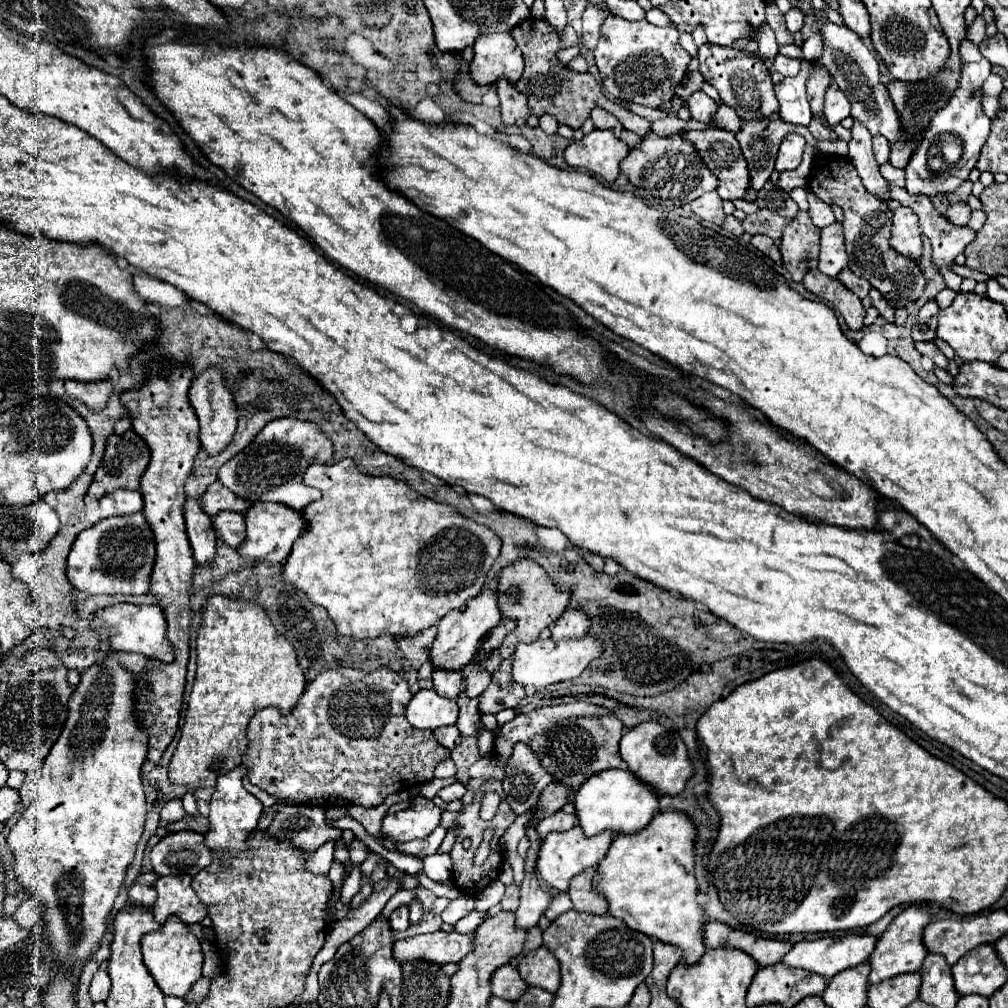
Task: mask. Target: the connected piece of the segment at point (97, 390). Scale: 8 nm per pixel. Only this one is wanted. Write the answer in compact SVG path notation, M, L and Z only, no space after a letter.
M110 378L100 380L100 382L76 382L76 380L66 380L66 394L72 398L84 402L90 410L102 410L104 404L108 402L112 394L112 382Z

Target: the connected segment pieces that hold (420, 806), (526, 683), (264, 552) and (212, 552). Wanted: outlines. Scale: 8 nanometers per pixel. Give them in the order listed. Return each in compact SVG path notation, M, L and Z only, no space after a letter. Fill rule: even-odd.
M414 796L410 808L384 816L382 832L394 842L408 842L412 838L426 838L440 824L440 808L432 800Z
M586 632L584 636L580 638L570 638L570 640L552 640L552 638L546 638L546 640L534 640L530 644L520 644L514 652L514 666L512 666L512 676L518 684L522 684L524 688L536 688L536 690L542 690L550 684L556 684L556 682L564 682L564 680L572 680L572 678L578 678L584 668L600 658L604 652L604 644L600 642L598 636Z
M256 502L248 512L246 512L246 540L236 548L240 556L250 558L250 560L268 560L268 562L286 562L292 544L306 532L308 522L304 520L304 514L286 506L286 504L276 504L276 502Z
M196 498L186 500L184 520L186 520L186 532L194 552L194 560L198 564L210 562L216 556L216 530L212 526L212 518L204 514Z

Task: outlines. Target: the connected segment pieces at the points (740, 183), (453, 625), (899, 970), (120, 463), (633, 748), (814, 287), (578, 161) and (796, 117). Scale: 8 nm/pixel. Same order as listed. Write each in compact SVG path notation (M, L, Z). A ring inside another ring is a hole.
M708 128L708 130L682 132L682 138L696 148L696 152L704 160L706 168L720 180L720 186L718 186L716 192L722 200L736 200L736 198L744 196L744 190L748 190L748 170L746 170L746 162L744 162L742 150L740 150L734 134Z
M484 586L482 592L468 600L466 610L452 610L448 612L438 626L438 636L434 640L434 646L430 650L430 658L434 668L444 668L444 670L462 670L474 656L480 644L480 638L494 628L502 620L502 612L498 606L498 590L494 586Z
M910 906L910 908L906 908L904 912L900 912L894 918L894 922L888 926L888 930L880 936L872 956L868 960L870 966L872 966L872 972L870 972L870 982L872 984L888 980L888 978L894 978L894 976L904 974L904 972L920 970L924 958L928 956L928 950L926 950L924 940L922 940L922 932L924 932L926 924L930 922L930 918L932 916L922 906Z
M134 430L124 432L122 436L110 434L106 440L104 458L94 474L94 482L100 484L102 494L114 488L136 490L140 478L150 462L150 448Z
M656 720L642 722L626 730L620 742L620 754L622 754L622 760L628 764L628 770L634 772L638 778L642 778L646 784L654 786L660 796L680 794L686 782L694 776L694 766L680 734L674 730L666 730Z
M810 270L804 276L804 288L824 302L830 302L842 316L850 330L860 330L864 320L864 306L856 294L852 294L838 278L828 278L820 270Z
M594 130L580 142L572 142L564 150L564 160L572 168L584 168L606 182L614 182L620 174L620 162L628 156L628 146L618 140L610 130Z
M802 60L802 70L794 78L786 78L776 86L776 98L780 102L780 120L794 126L808 126L812 110L806 100L806 78L816 62Z

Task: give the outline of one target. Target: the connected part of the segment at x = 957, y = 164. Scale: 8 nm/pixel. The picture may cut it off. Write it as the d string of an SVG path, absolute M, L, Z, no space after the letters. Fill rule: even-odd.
M964 40L960 46L960 58L962 58L962 76L960 86L956 94L952 96L952 102L932 118L930 128L912 156L912 162L908 162L906 172L906 190L910 194L924 194L924 196L938 196L938 194L952 194L960 188L962 182L968 180L968 174L974 170L980 150L990 134L990 118L982 110L982 98L976 90L982 88L982 82L990 76L990 62L980 54L978 46Z

